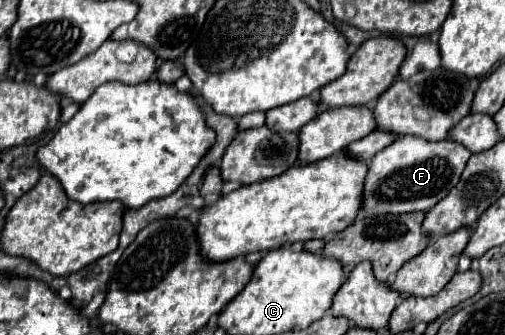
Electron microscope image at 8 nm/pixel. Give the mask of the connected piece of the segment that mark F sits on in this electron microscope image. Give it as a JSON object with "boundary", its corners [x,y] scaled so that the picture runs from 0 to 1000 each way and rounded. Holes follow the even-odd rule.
{"boundary":[[[784,412],[768,442],[749,454],[729,484],[729,525],[721,555],[717,639],[764,639],[764,633],[824,633],[851,627],[887,567],[895,567],[915,525],[915,507],[935,460],[895,418],[844,424],[836,412]],[[887,537],[887,567],[883,567]]]}

